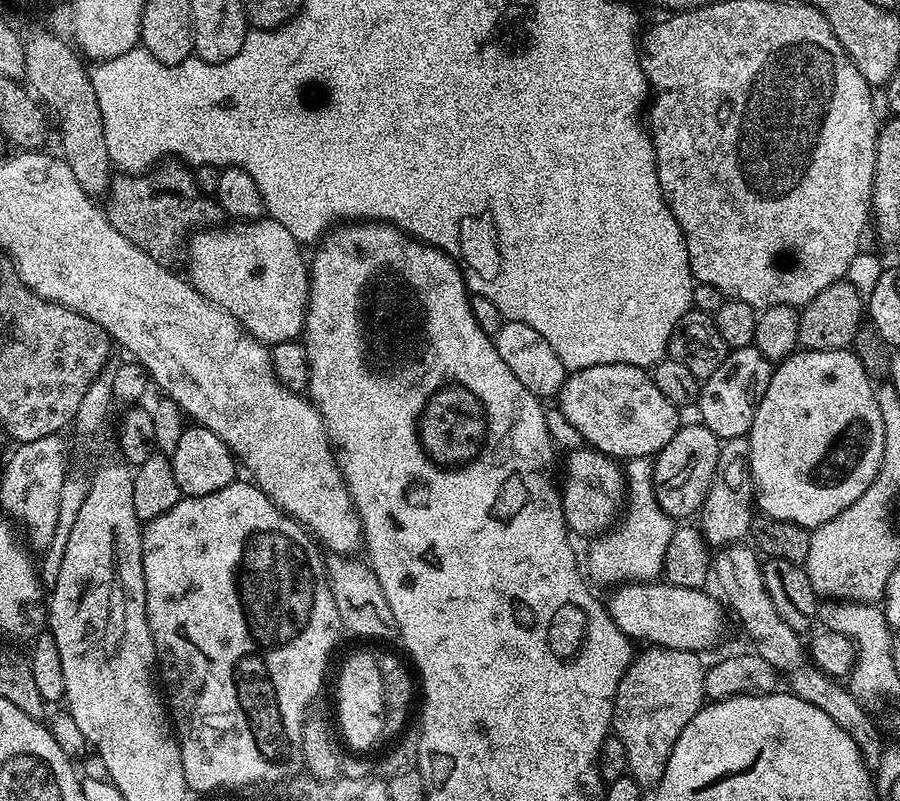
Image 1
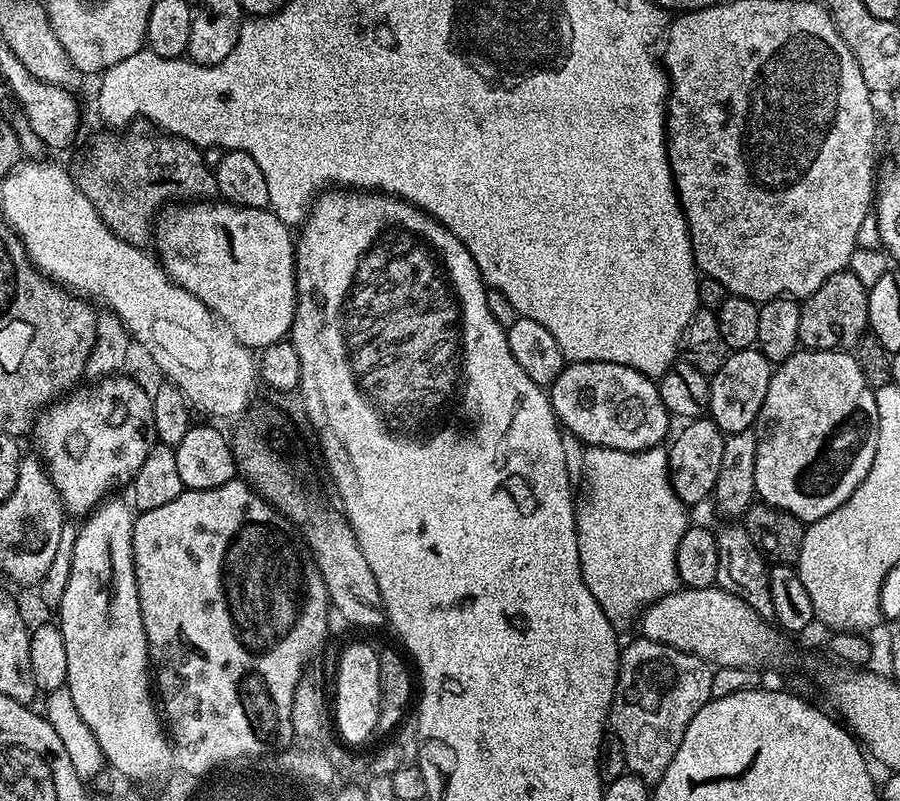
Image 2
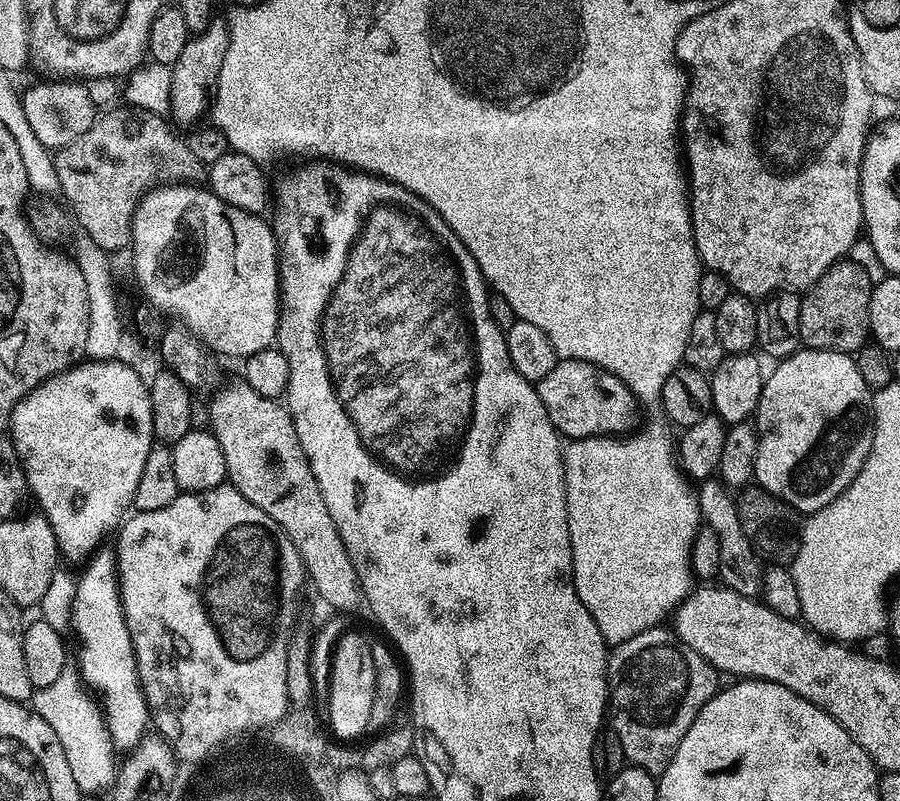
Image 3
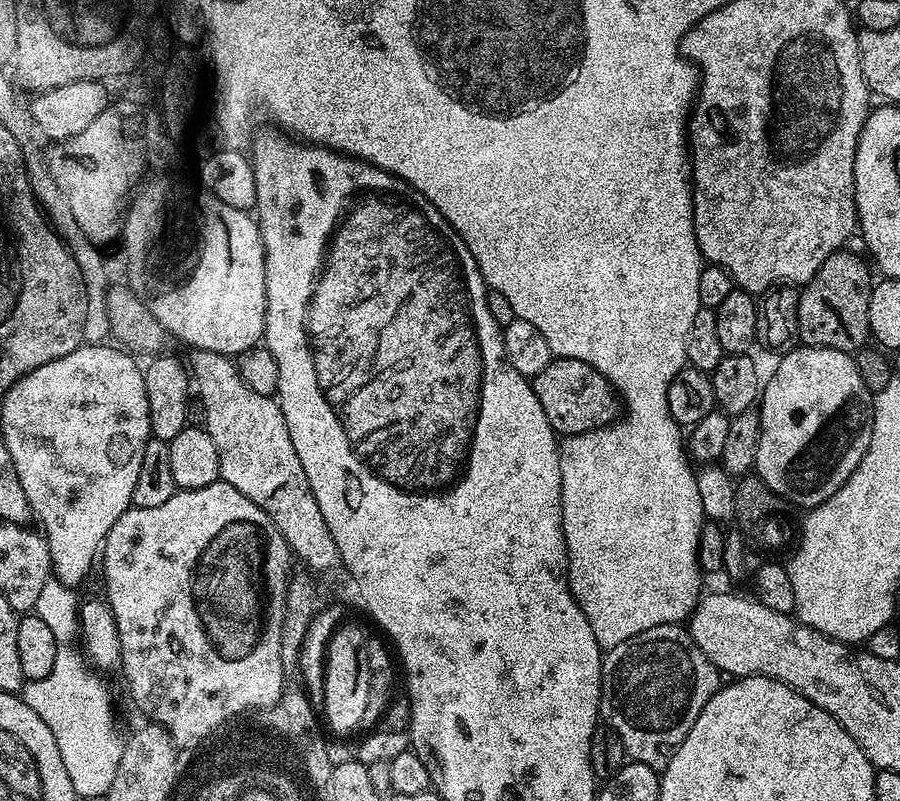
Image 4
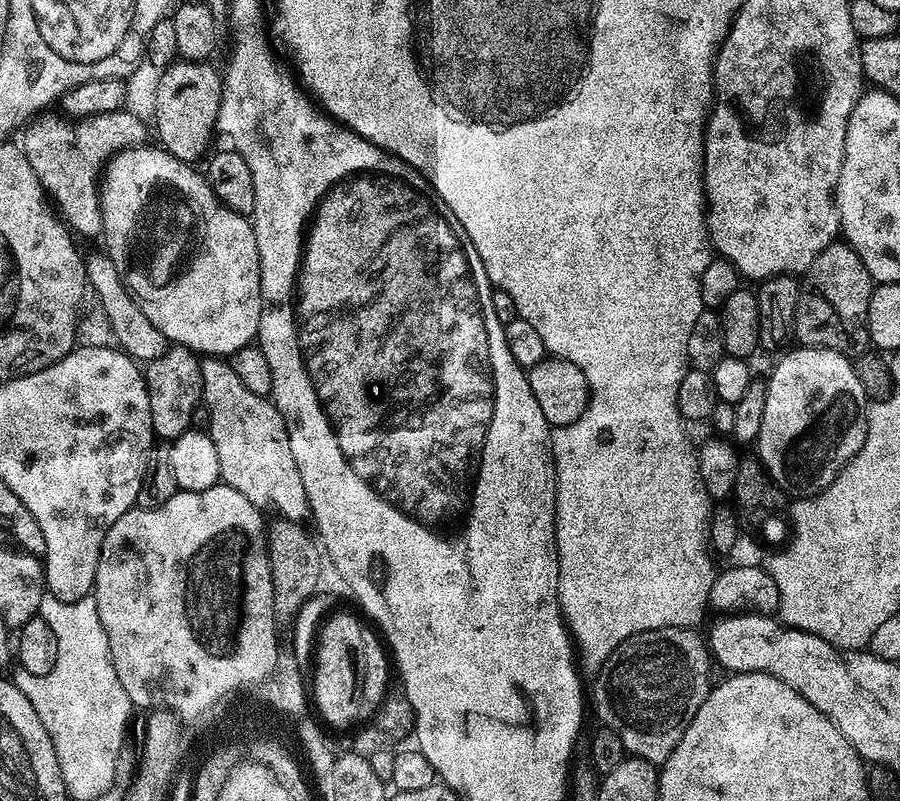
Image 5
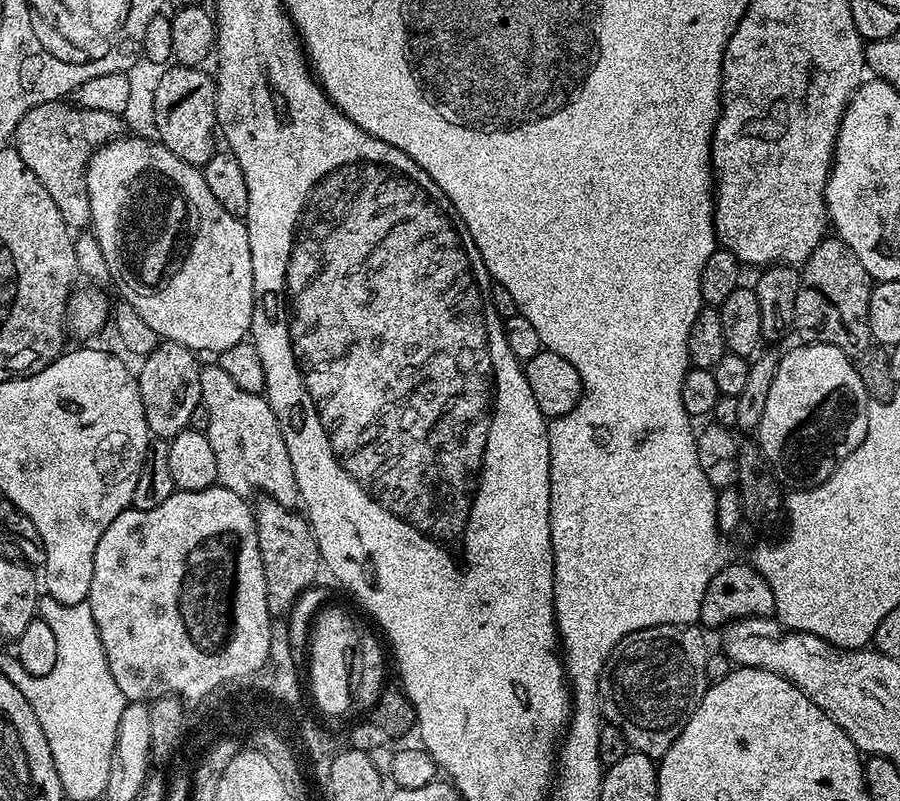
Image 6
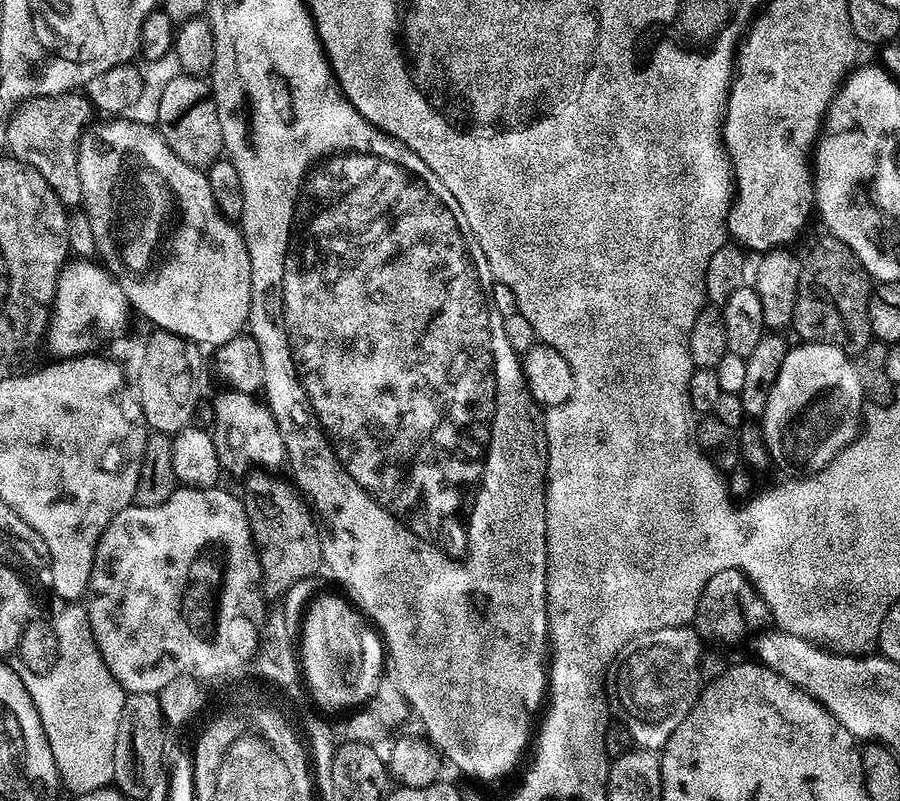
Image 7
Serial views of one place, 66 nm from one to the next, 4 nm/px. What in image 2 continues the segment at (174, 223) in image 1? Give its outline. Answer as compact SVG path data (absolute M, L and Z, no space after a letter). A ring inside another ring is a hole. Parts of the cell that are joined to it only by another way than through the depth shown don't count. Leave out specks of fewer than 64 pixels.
M144 132L127 133L128 140L116 144L112 136L100 136L88 148L84 161L74 168L74 179L77 187L86 196L102 222L118 238L128 244L144 246L153 239L154 220L152 215L159 213L165 206L177 202L196 202L201 198L212 198L217 195L216 178L211 167L204 165L201 149L186 140L171 138L166 134L147 136Z

